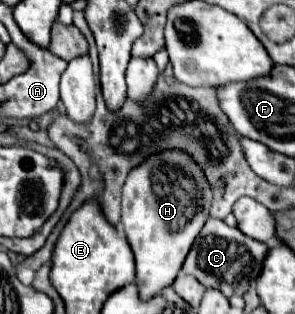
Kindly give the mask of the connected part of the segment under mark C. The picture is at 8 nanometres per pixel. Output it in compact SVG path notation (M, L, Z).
M207 218L203 230L199 232L199 238L191 246L191 252L189 252L181 272L197 278L205 288L215 288L215 290L223 292L225 298L243 296L247 292L247 288L243 288L241 280L259 278L267 250L269 250L267 244L245 236L239 228L231 228L219 218Z

